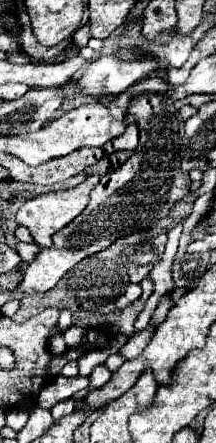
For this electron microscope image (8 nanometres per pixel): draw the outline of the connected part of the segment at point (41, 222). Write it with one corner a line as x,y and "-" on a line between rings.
90,175
84,183
72,187
72,189
56,191
56,193
44,193
44,195
38,195
36,199
26,201
16,215
18,225
24,225
24,227
30,229
30,235
32,235
34,243
38,243
40,247
50,247
52,245
52,235
56,231
60,231
62,227
66,227
70,221
74,221
86,209
88,201
90,201
90,191
98,185
98,181
100,181
98,175

